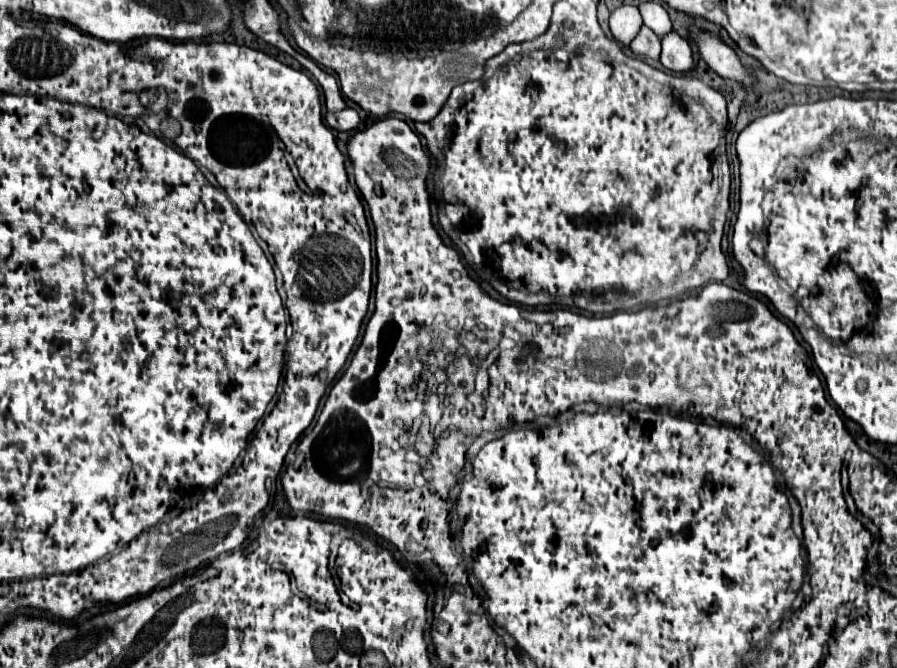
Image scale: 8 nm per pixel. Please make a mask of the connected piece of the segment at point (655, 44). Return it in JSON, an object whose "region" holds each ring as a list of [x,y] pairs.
{"region":[[[645,25],[641,27],[639,35],[631,41],[631,51],[639,57],[649,57],[649,59],[659,59],[659,53],[661,53],[661,39],[651,31],[647,29]]]}

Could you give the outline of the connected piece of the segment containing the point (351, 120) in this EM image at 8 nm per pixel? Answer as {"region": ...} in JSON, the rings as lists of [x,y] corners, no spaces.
{"region":[[[345,109],[345,111],[341,111],[341,113],[327,113],[325,119],[327,119],[327,123],[329,123],[331,129],[335,129],[335,131],[345,131],[345,133],[355,131],[357,125],[361,123],[359,113],[357,113],[355,109]]]}

